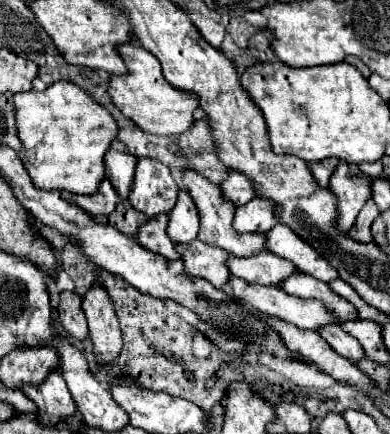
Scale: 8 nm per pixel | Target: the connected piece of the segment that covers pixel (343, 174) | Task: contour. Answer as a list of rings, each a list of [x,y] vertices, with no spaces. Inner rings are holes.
[[[339,164],[335,174],[331,176],[329,184],[331,192],[337,196],[337,228],[341,234],[347,234],[355,220],[357,214],[361,212],[363,204],[371,198],[371,186],[363,174],[351,174],[347,164]]]

